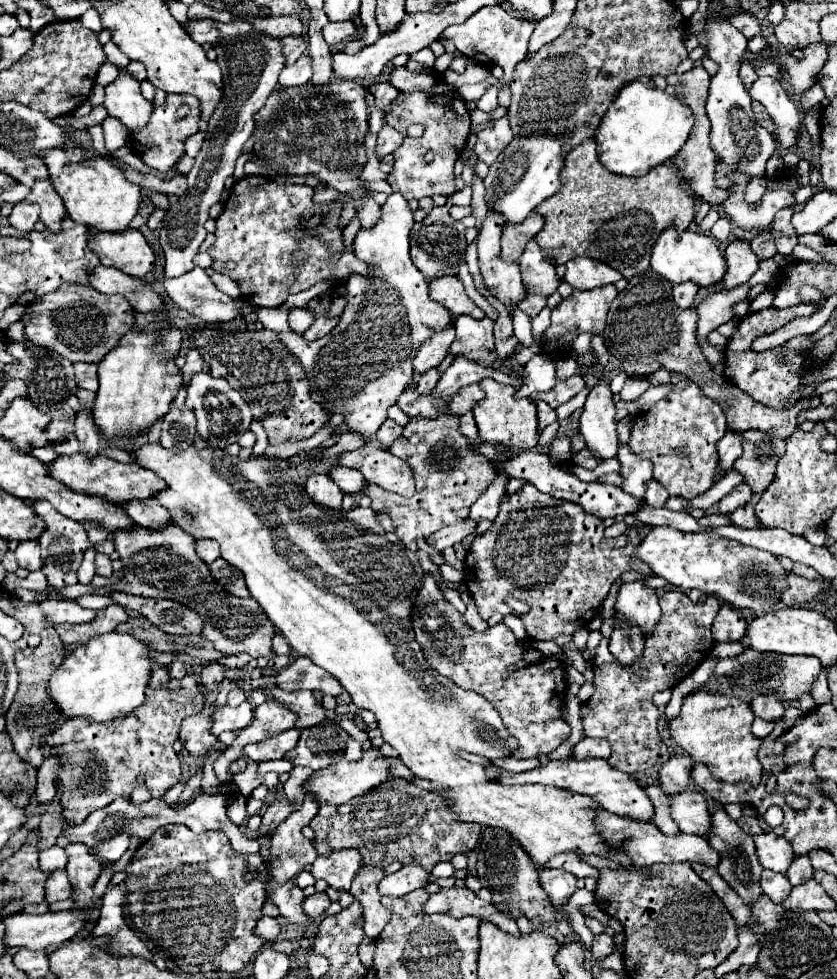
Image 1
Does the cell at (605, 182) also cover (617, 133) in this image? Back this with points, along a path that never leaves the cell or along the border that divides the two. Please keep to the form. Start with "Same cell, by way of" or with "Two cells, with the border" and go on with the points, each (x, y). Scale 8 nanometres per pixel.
Two cells, with the border (594, 138), (598, 157), (602, 165), (609, 172), (617, 173), (618, 175), (642, 177), (642, 175), (647, 175), (654, 167), (670, 163)

